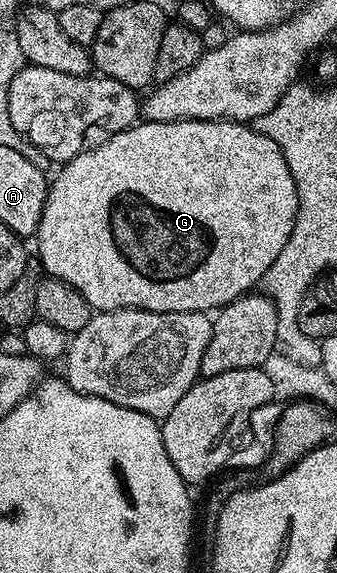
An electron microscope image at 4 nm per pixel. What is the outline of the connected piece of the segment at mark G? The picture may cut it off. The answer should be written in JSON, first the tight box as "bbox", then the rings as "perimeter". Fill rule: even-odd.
{"bbox":[34,120,298,314],"perimeter":[[[182,120],[181,122],[141,121],[128,130],[110,136],[110,140],[96,144],[93,150],[92,147],[86,148],[78,156],[71,158],[69,162],[63,163],[57,170],[60,171],[57,172],[56,179],[54,177],[51,179],[48,195],[46,196],[46,208],[42,208],[42,220],[38,224],[34,235],[37,250],[35,250],[35,253],[39,257],[43,273],[47,277],[62,280],[66,284],[70,284],[70,288],[78,288],[78,292],[82,292],[82,296],[86,296],[86,300],[92,306],[93,311],[96,312],[106,310],[149,310],[159,314],[165,314],[166,312],[215,312],[221,306],[229,306],[236,298],[249,293],[255,287],[252,285],[255,282],[257,285],[263,279],[266,268],[270,268],[270,264],[274,264],[274,260],[278,260],[278,252],[282,252],[286,240],[290,240],[290,232],[294,232],[294,220],[298,216],[298,192],[294,184],[294,176],[286,164],[286,156],[282,156],[278,144],[274,144],[274,140],[262,136],[262,132],[252,129],[251,125],[243,122],[203,122],[202,120]]]}

